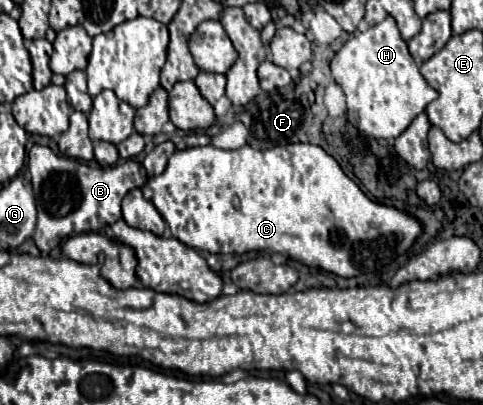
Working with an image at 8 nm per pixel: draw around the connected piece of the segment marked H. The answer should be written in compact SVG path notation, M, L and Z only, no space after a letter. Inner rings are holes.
M385 18L365 32L353 34L341 50L335 52L331 74L347 96L347 120L373 138L397 138L397 134L437 98L437 92L425 82L413 62L393 18Z

